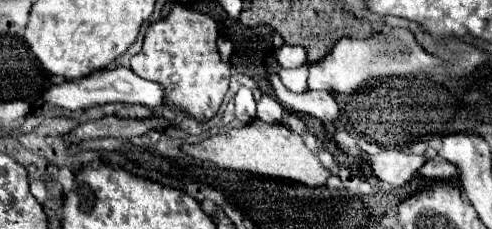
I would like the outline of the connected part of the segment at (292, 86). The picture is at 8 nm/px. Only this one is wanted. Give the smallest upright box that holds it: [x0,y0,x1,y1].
[279,67,307,93]

